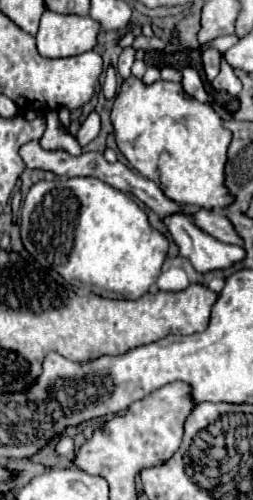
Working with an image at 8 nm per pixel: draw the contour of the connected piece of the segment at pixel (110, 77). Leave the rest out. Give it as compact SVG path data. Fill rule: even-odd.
M110 66L106 71L106 78L102 86L102 93L107 100L114 98L117 93L116 70L112 66Z

